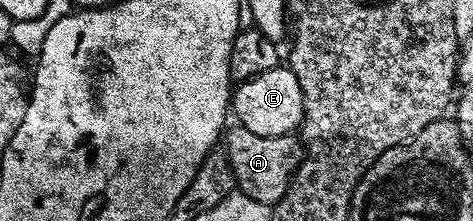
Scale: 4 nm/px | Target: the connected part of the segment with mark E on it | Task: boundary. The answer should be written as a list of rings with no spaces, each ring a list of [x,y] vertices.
[[[279,66],[272,70],[264,70],[251,80],[243,80],[232,92],[232,116],[241,127],[252,130],[252,134],[264,134],[265,136],[288,136],[297,133],[302,126],[304,118],[304,96],[300,90],[300,82],[296,74],[288,66]]]

